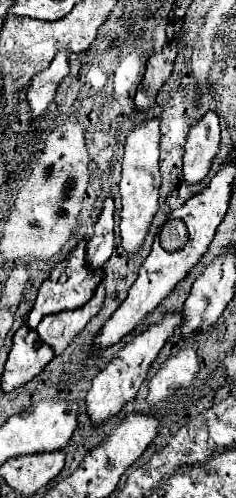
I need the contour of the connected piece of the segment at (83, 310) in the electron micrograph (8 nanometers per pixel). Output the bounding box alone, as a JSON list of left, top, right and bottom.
[36,283,104,355]

